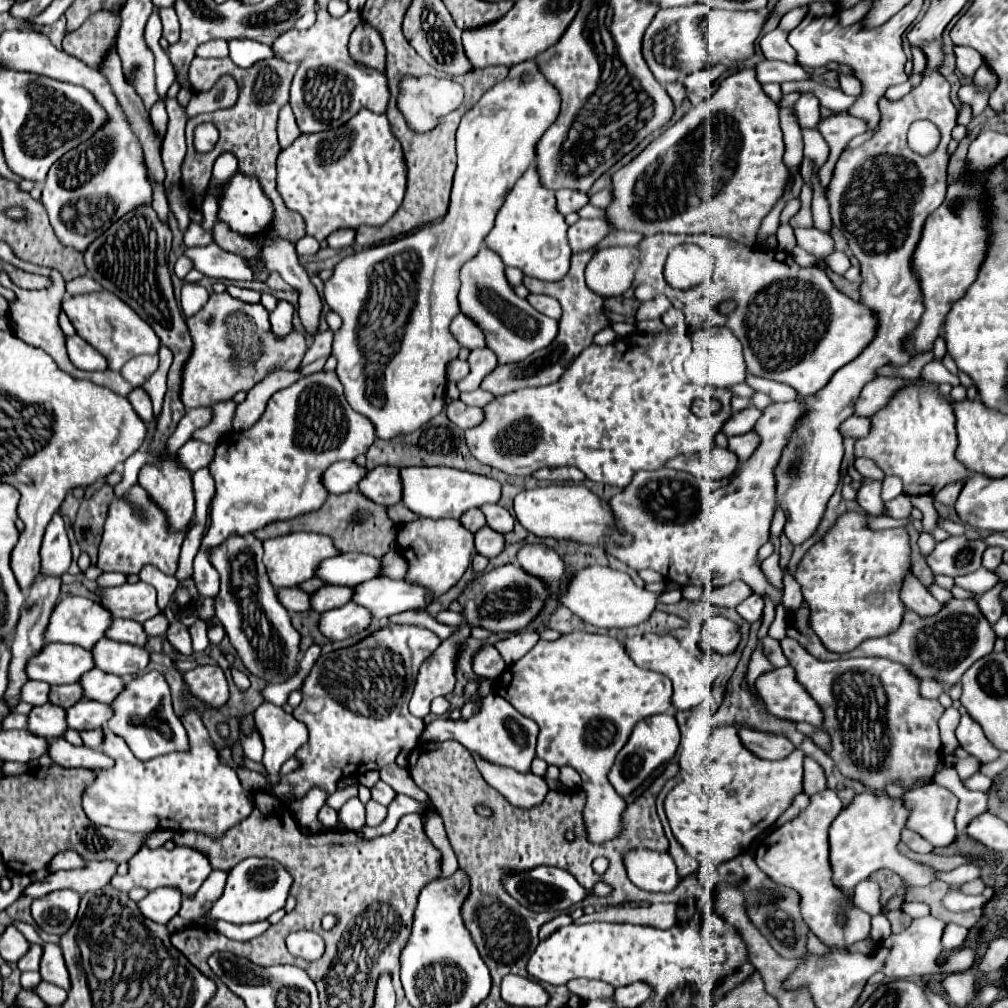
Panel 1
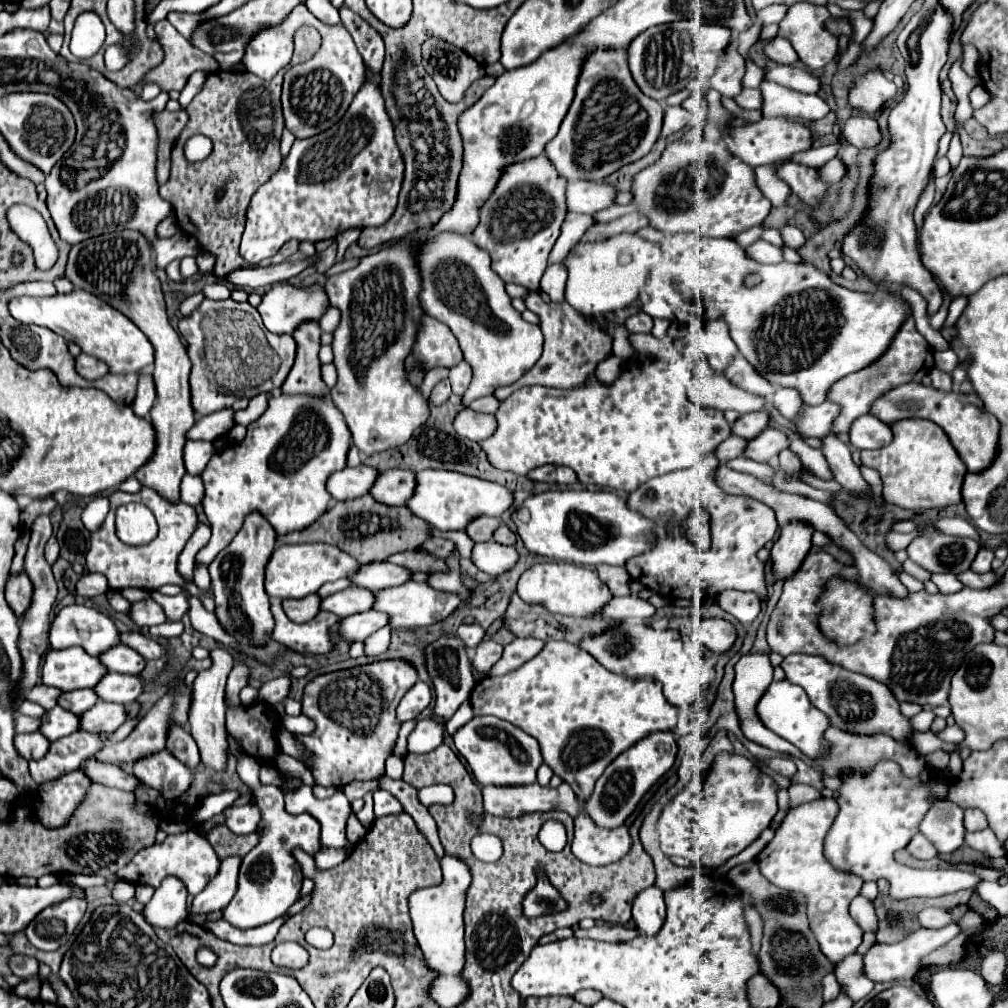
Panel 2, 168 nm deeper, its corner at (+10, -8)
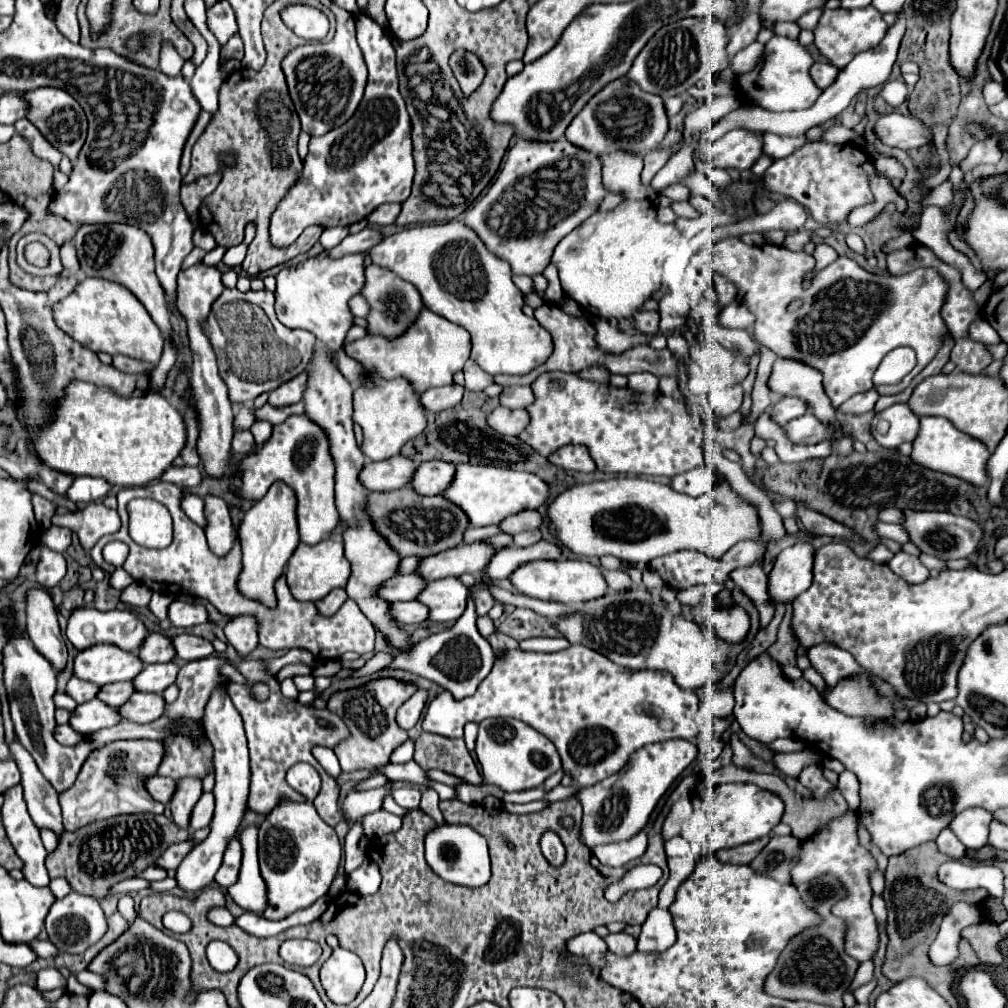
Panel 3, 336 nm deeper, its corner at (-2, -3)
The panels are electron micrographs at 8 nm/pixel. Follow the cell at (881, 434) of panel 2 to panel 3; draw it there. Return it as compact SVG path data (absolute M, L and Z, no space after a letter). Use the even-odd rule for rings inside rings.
M893 404L889 408L885 408L883 412L875 414L873 420L873 428L871 428L875 440L885 446L885 448L897 448L903 442L911 442L915 440L917 432L919 432L919 416L913 414L913 410L909 408L909 404ZM879 420L887 420L891 424L891 430L887 434L879 434L875 430L875 424Z

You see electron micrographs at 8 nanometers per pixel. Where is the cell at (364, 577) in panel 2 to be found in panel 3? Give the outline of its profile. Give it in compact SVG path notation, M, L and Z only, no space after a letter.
M477 540L473 544L459 544L455 548L449 548L447 552L423 558L417 574L421 574L425 580L477 574L491 562L495 552L497 548L485 540Z

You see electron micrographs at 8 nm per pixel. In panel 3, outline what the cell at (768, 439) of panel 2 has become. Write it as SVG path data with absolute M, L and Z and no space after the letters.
M807 412L807 416L791 420L785 430L795 444L817 444L831 438L831 428L827 428L827 424L823 424L811 412Z

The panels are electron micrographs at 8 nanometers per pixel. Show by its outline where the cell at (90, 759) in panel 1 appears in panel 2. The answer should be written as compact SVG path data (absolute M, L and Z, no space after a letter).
M91 757L89 761L83 761L81 769L87 769L87 777L91 777L91 781L107 785L107 787L135 791L135 787L139 785L137 777L127 775L117 765L103 765L101 761L95 761L95 757Z

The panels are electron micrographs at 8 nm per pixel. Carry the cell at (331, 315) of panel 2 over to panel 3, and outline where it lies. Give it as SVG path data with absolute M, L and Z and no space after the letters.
M361 294L353 296L353 298L351 298L351 302L349 302L349 306L351 306L351 312L353 312L355 316L359 316L359 318L365 318L365 316L367 316L367 312L369 312L369 304L363 300L363 296L361 296Z

